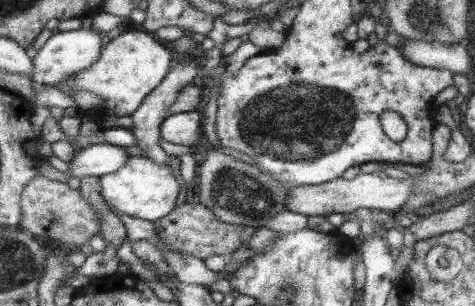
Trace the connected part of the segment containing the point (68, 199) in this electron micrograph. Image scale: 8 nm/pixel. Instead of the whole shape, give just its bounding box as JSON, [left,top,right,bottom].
[19,174,100,249]

